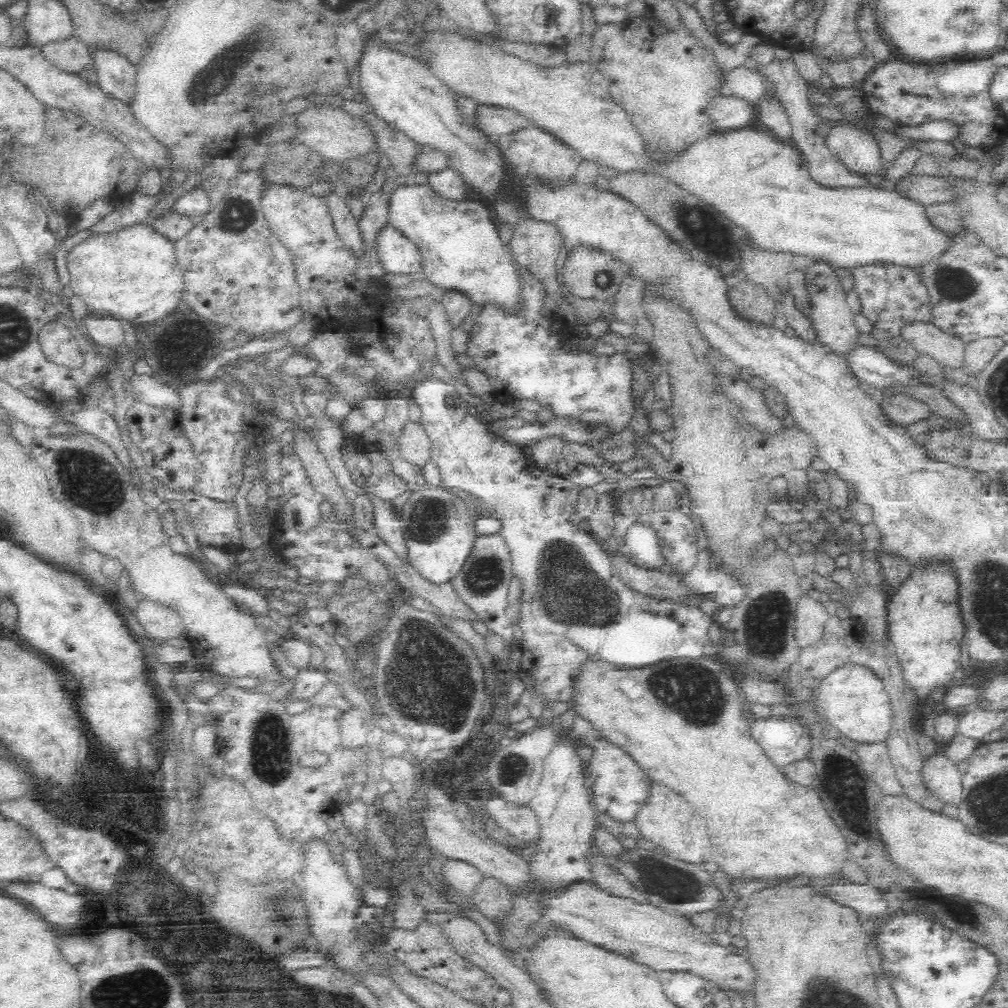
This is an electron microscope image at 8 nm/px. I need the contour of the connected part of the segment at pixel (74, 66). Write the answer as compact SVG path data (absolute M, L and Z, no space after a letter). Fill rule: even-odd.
M74 36L41 49L48 62L70 74L77 74L92 62L89 46Z

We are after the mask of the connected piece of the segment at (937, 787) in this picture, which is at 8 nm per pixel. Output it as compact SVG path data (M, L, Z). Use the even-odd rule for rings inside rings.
M941 749L922 760L919 776L929 793L936 794L936 798L940 798L942 802L958 804L962 790L960 771L957 764L944 755Z

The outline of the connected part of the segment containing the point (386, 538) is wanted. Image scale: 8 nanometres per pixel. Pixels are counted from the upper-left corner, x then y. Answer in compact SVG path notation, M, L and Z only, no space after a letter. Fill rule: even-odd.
M369 494L369 496L375 507L374 525L376 530L378 530L378 536L388 545L388 548L394 553L394 557L398 561L402 561L402 565L410 565L412 567L401 519L394 515L394 509L392 509L390 503L381 501L374 495Z

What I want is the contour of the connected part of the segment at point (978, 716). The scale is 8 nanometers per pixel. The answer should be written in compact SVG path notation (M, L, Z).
M971 707L966 716L957 722L957 733L974 739L982 739L997 730L1004 717L1002 713L988 713L982 709Z

